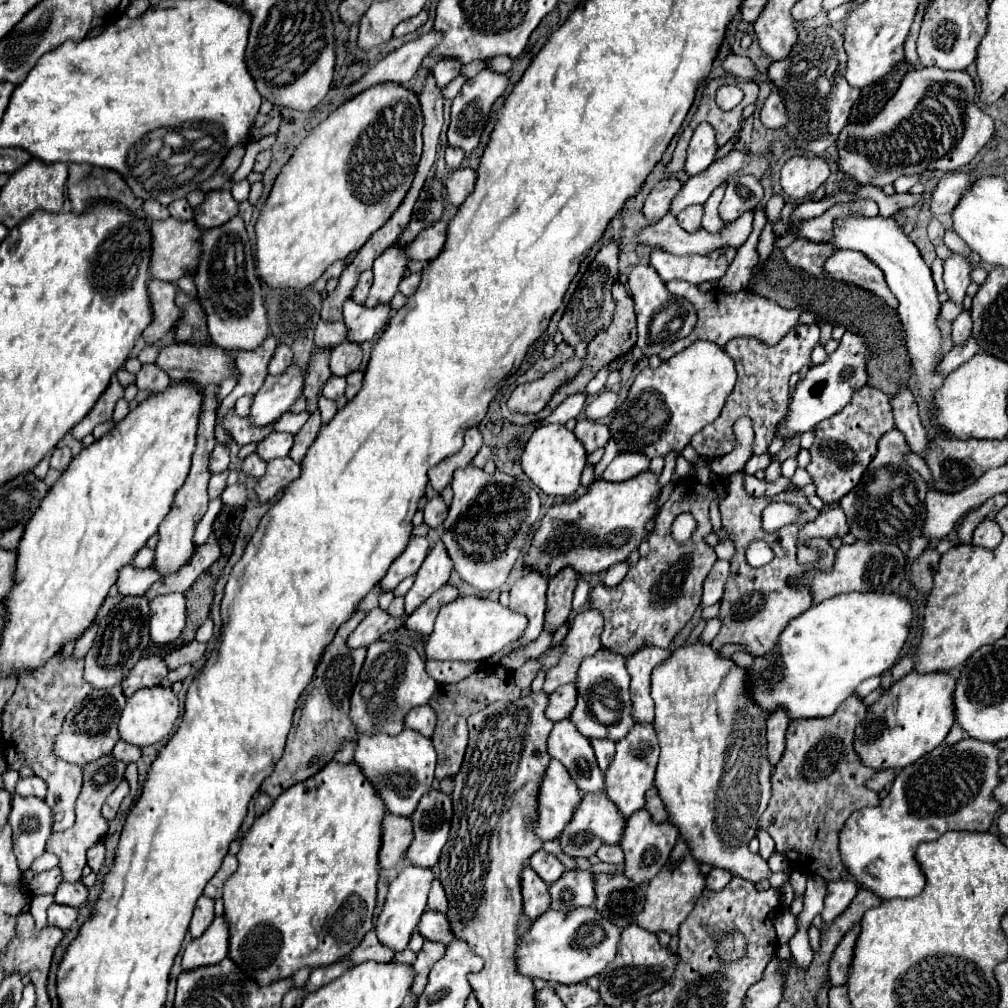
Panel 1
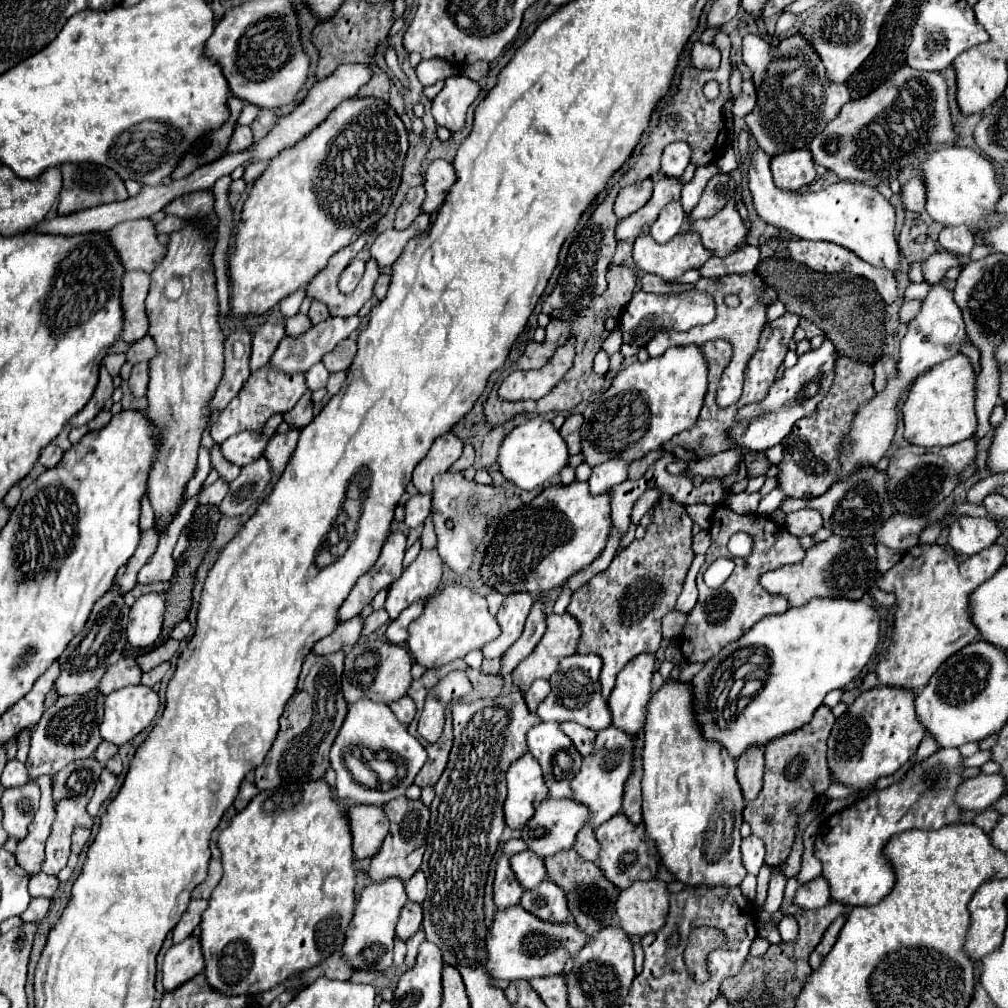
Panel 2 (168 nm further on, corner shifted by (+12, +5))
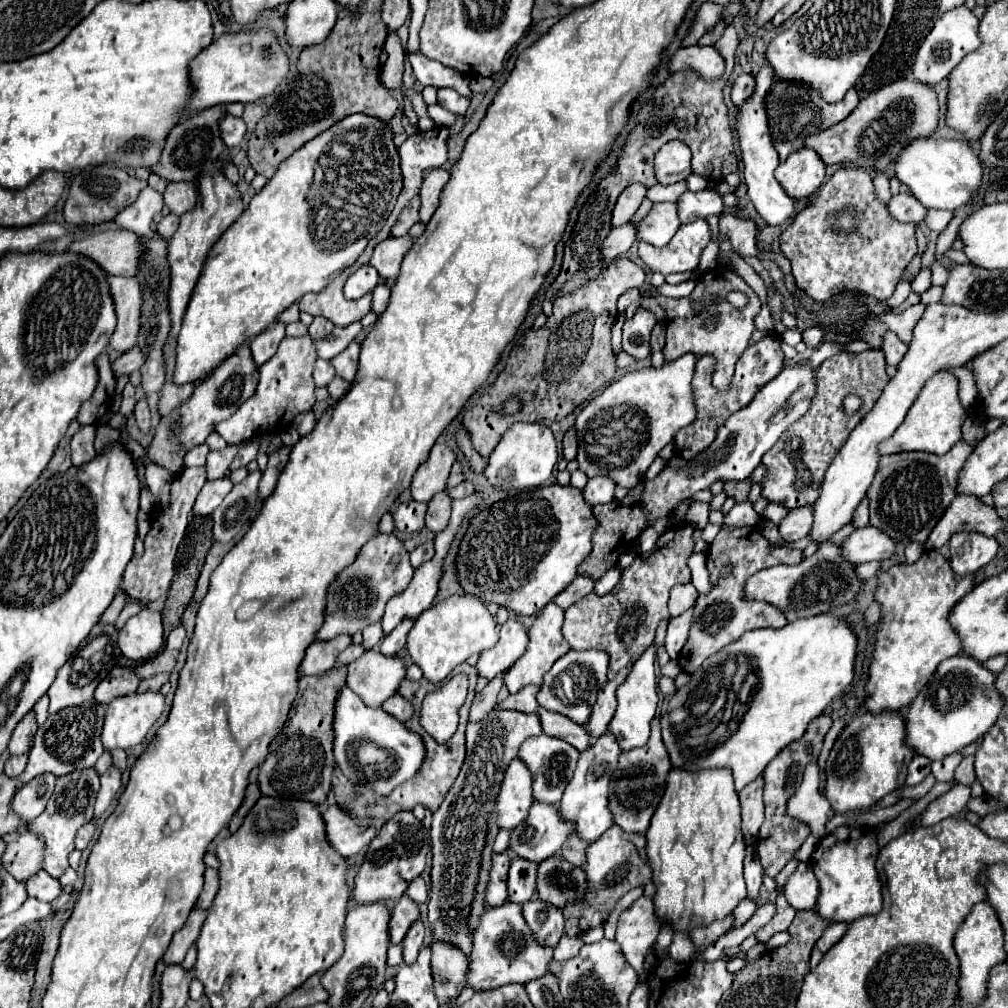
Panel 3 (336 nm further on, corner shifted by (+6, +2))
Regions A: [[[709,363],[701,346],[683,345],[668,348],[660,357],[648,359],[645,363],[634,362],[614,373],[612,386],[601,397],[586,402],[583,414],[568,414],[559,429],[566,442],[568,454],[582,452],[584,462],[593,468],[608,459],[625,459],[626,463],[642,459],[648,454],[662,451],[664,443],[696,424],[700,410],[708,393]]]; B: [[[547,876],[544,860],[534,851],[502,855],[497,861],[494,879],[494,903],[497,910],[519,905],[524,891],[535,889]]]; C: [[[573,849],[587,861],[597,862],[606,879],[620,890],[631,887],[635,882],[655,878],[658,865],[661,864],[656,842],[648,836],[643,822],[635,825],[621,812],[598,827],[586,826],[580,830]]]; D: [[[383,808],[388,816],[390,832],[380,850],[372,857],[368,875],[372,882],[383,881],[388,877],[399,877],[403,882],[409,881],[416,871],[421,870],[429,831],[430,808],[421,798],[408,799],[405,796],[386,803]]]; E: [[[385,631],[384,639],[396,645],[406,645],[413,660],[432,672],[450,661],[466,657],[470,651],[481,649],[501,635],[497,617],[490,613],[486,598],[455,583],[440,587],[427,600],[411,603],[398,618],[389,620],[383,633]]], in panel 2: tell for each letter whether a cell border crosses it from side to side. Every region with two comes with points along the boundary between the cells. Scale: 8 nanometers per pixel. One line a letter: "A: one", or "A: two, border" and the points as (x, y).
A: two, border (583, 414), (583, 422), (579, 433), (581, 451)
B: two, border (509, 856), (511, 870), (525, 889)
C: two, border (595, 828), (594, 836), (600, 845), (597, 862)
D: one
E: two, border (427, 600), (421, 613), (408, 627), (406, 644)

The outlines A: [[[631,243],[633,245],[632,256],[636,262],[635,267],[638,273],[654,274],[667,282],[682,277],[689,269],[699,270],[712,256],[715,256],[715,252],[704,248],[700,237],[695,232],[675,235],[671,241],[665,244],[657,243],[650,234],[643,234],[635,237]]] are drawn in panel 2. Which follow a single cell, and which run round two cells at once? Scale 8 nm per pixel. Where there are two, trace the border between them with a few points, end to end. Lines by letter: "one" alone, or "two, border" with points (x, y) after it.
A: one

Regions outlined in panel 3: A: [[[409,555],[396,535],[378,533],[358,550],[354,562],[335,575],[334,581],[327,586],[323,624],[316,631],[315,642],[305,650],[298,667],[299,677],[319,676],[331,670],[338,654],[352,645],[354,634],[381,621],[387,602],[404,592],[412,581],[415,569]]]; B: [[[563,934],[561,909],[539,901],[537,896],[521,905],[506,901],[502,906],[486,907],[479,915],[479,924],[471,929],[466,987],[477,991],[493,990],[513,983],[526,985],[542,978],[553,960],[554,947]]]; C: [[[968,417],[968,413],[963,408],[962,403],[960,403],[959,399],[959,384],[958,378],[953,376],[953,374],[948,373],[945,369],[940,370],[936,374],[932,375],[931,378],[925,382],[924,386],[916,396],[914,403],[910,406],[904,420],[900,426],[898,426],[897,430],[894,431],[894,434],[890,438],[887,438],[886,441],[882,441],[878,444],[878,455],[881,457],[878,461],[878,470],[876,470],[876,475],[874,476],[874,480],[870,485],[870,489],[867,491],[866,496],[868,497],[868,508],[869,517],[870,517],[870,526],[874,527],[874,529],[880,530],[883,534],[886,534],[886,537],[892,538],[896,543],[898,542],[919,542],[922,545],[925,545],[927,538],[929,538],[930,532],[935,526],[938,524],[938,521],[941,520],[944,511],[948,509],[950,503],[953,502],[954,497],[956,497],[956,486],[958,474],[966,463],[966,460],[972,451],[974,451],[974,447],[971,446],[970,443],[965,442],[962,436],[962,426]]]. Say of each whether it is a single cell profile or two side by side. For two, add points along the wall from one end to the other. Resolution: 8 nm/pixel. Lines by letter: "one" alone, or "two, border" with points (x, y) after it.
A: two, border (351, 637), (346, 634), (340, 634), (326, 641), (315, 640)
B: two, border (521, 905), (521, 916), (530, 930), (533, 939), (538, 944), (553, 947)
C: two, border (962, 439), (946, 452), (940, 454), (908, 450), (885, 454), (881, 457)

